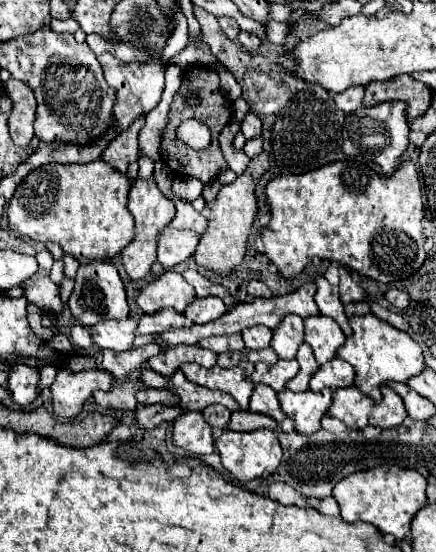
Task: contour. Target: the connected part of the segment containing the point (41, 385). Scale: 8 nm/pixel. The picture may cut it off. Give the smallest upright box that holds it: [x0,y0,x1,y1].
[38,365,56,393]

